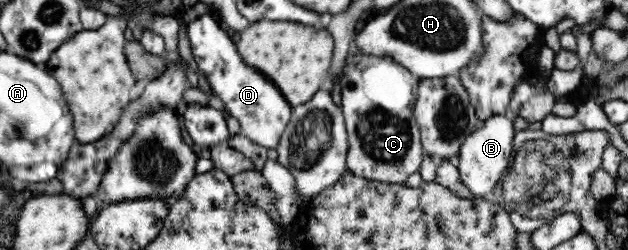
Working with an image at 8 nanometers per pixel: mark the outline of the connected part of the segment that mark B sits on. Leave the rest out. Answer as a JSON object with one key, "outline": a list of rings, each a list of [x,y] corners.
{"outline":[[[509,114],[485,119],[480,129],[474,130],[464,140],[455,159],[461,182],[475,196],[490,197],[493,189],[507,173],[513,158],[514,121]]]}

